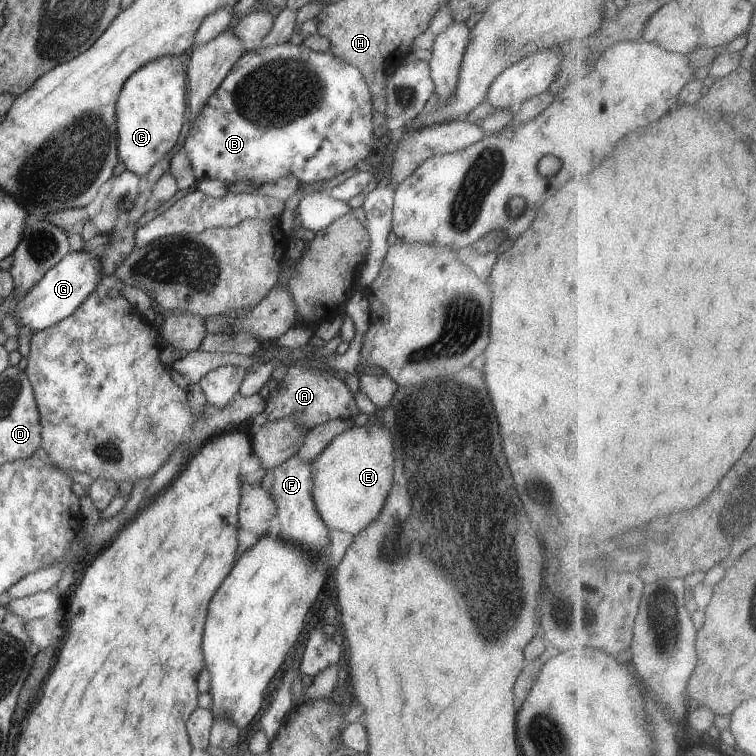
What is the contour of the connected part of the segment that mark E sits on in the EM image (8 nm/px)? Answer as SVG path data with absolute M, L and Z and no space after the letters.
M373 421L354 426L333 438L313 462L312 498L330 531L342 530L355 535L378 518L394 480L394 440L387 428Z

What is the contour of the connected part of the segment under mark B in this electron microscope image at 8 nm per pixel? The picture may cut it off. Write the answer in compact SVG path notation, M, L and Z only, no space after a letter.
M290 42L284 44L276 44L272 48L256 48L256 50L246 51L232 67L232 70L224 77L224 80L219 84L218 90L213 92L206 100L200 116L196 116L194 124L190 126L186 138L182 141L184 152L192 164L194 170L194 178L200 183L203 180L214 180L218 178L226 185L234 184L238 180L249 180L256 184L268 184L275 182L279 178L292 175L297 178L299 184L314 184L323 182L323 180L331 180L337 178L342 172L356 167L356 164L364 158L372 154L377 154L380 142L374 136L373 122L374 102L371 92L364 75L356 66L342 62L338 56L334 56L329 52L314 52L306 46L294 45Z

